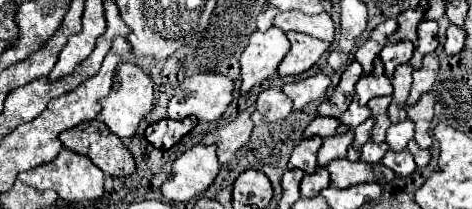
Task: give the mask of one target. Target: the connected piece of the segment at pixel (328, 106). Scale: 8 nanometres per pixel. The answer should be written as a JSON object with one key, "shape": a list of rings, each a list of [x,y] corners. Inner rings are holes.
{"shape":[[[353,61],[353,63],[343,71],[341,81],[339,81],[339,85],[335,87],[333,95],[317,107],[317,113],[319,113],[321,117],[335,117],[335,119],[339,119],[339,115],[347,111],[349,103],[351,103],[353,97],[355,97],[355,83],[359,81],[359,77],[361,77],[361,65],[357,65],[357,63]]]}

